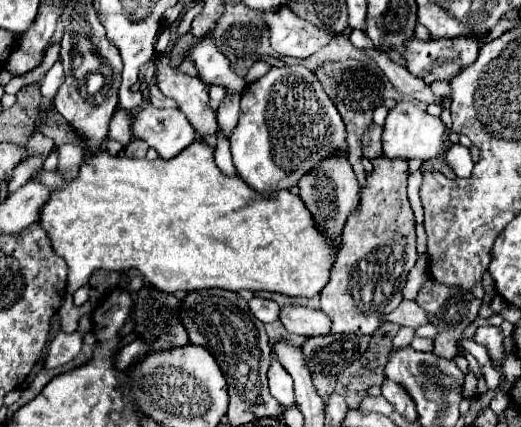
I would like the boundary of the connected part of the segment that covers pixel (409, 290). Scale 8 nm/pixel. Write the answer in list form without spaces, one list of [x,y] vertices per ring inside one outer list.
[[[420,254],[420,256],[418,256],[418,262],[414,264],[414,268],[412,268],[410,274],[408,274],[406,286],[402,288],[404,298],[414,300],[416,294],[420,292],[420,288],[422,288],[428,280],[430,280],[430,272],[428,272],[428,258],[426,258],[426,254]]]

